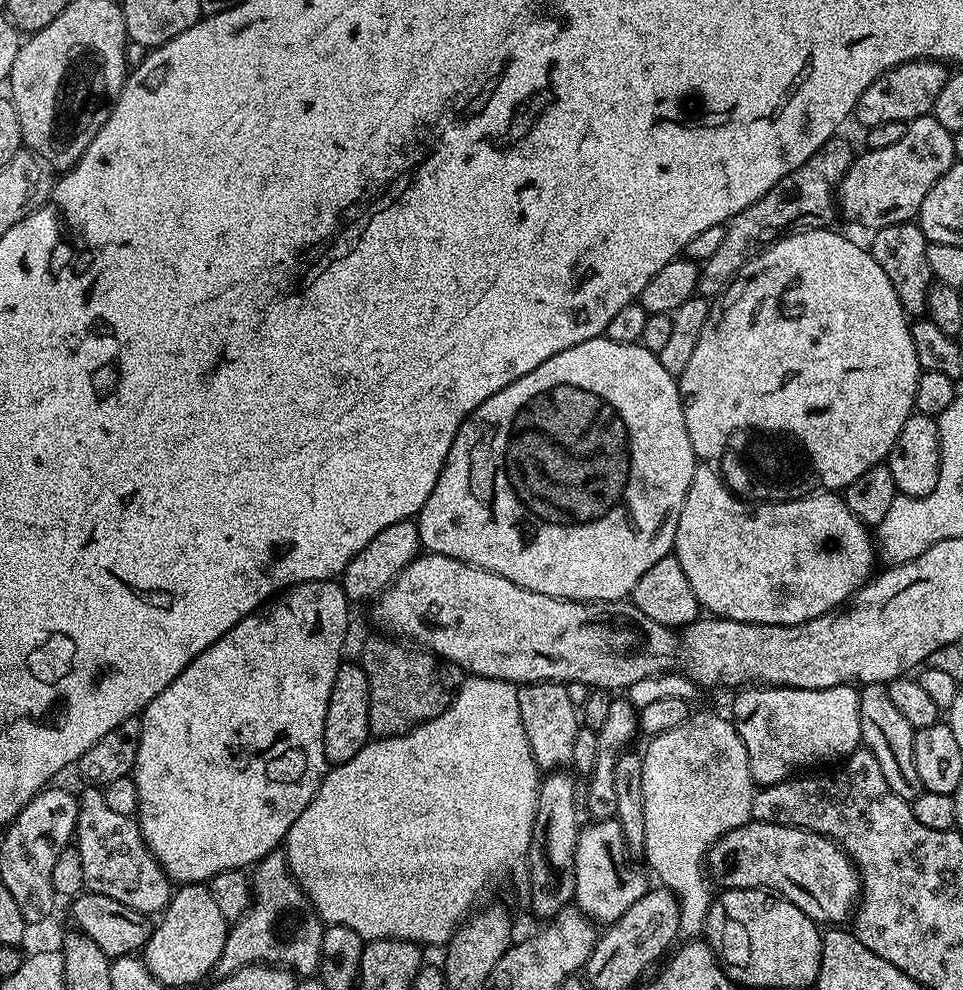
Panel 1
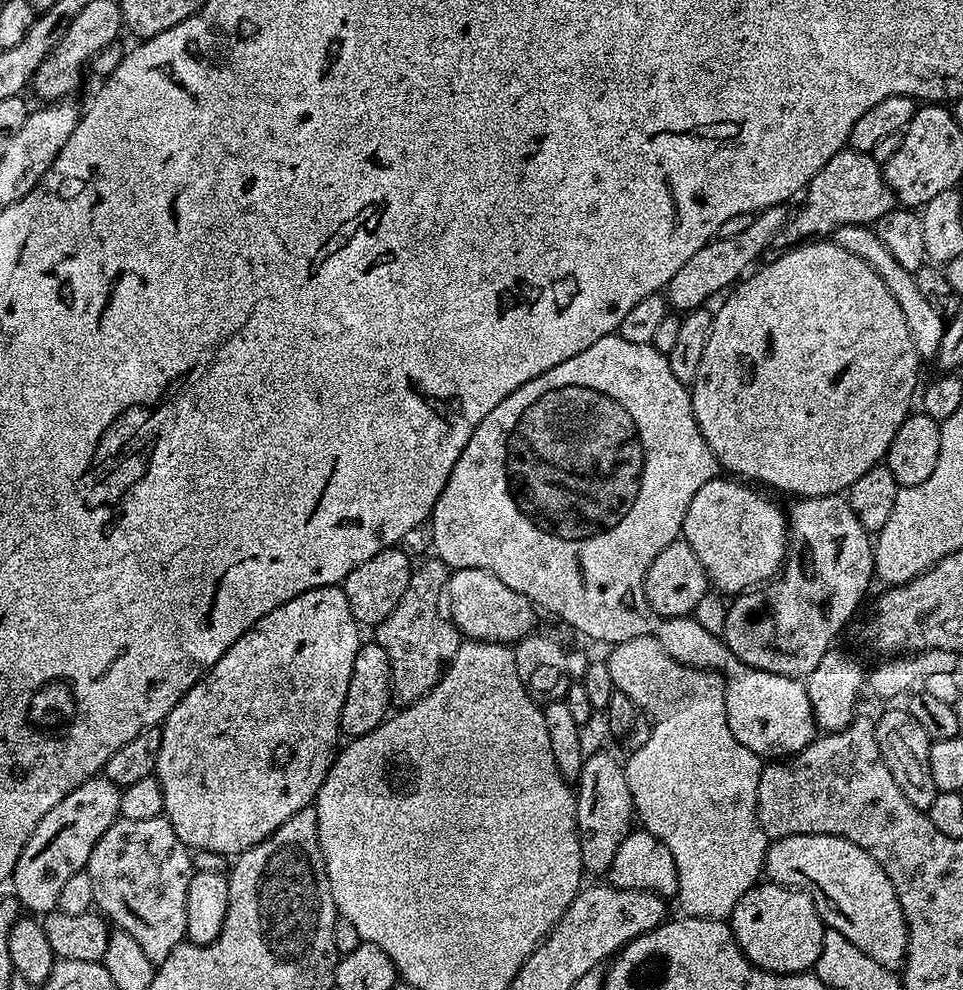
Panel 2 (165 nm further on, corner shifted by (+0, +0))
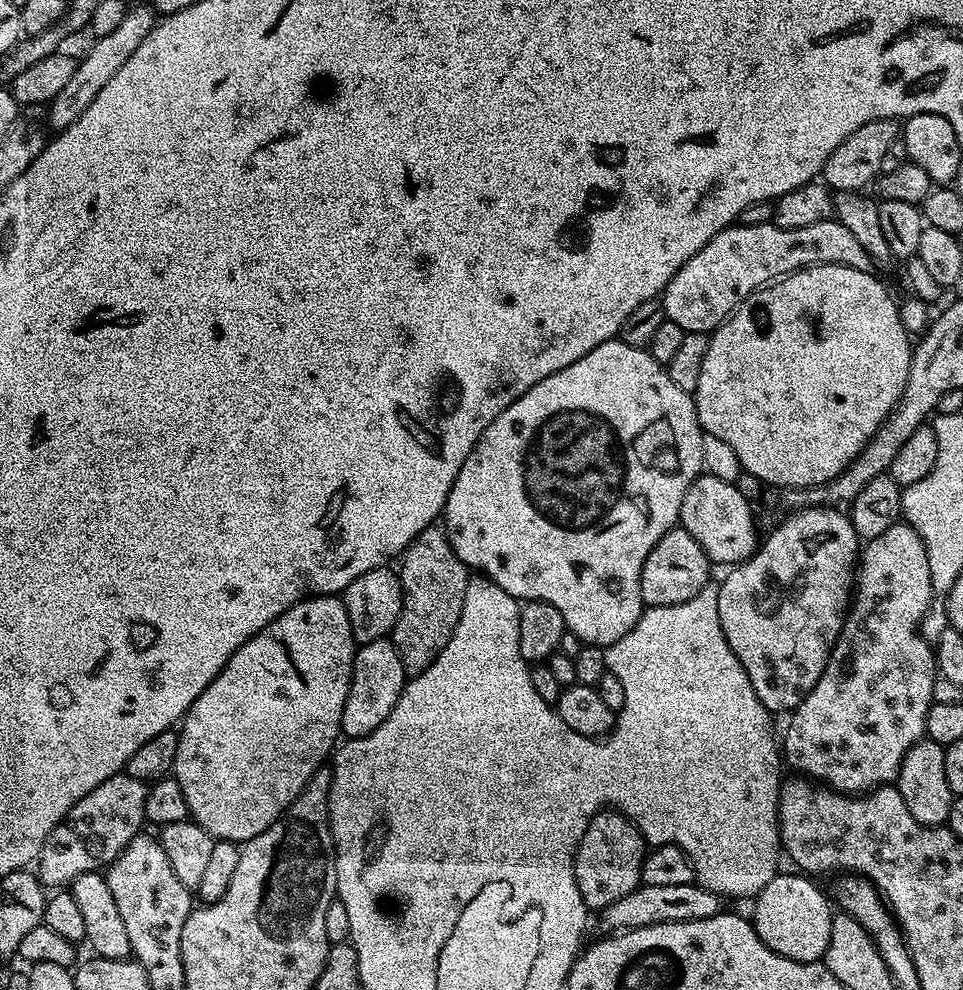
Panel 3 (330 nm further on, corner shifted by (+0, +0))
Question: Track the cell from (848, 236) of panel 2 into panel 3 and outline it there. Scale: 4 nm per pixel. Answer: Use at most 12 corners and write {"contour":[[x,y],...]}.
{"contour":[[835,218],[737,222],[670,278],[664,315],[711,334],[756,289],[815,264],[867,269]]}

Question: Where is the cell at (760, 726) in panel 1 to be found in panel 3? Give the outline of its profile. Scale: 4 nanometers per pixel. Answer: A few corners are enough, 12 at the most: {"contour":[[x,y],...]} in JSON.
{"contour":[[613,338],[510,402],[461,562],[607,646],[701,475],[695,399]]}

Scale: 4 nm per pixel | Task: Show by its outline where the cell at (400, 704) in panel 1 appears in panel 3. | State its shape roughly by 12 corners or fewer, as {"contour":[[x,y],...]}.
{"contour":[[426,526],[399,564],[390,639],[413,677],[462,618],[470,569]]}

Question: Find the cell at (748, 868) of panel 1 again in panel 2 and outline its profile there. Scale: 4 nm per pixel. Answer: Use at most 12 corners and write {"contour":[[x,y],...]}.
{"contour":[[817,832],[769,843],[771,883],[893,970],[908,923],[886,870]]}

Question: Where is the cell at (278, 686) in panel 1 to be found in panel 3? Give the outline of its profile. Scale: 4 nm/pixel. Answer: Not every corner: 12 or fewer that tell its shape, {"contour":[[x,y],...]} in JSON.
{"contour":[[298,601],[178,725],[216,840],[262,834],[333,755],[357,650]]}

